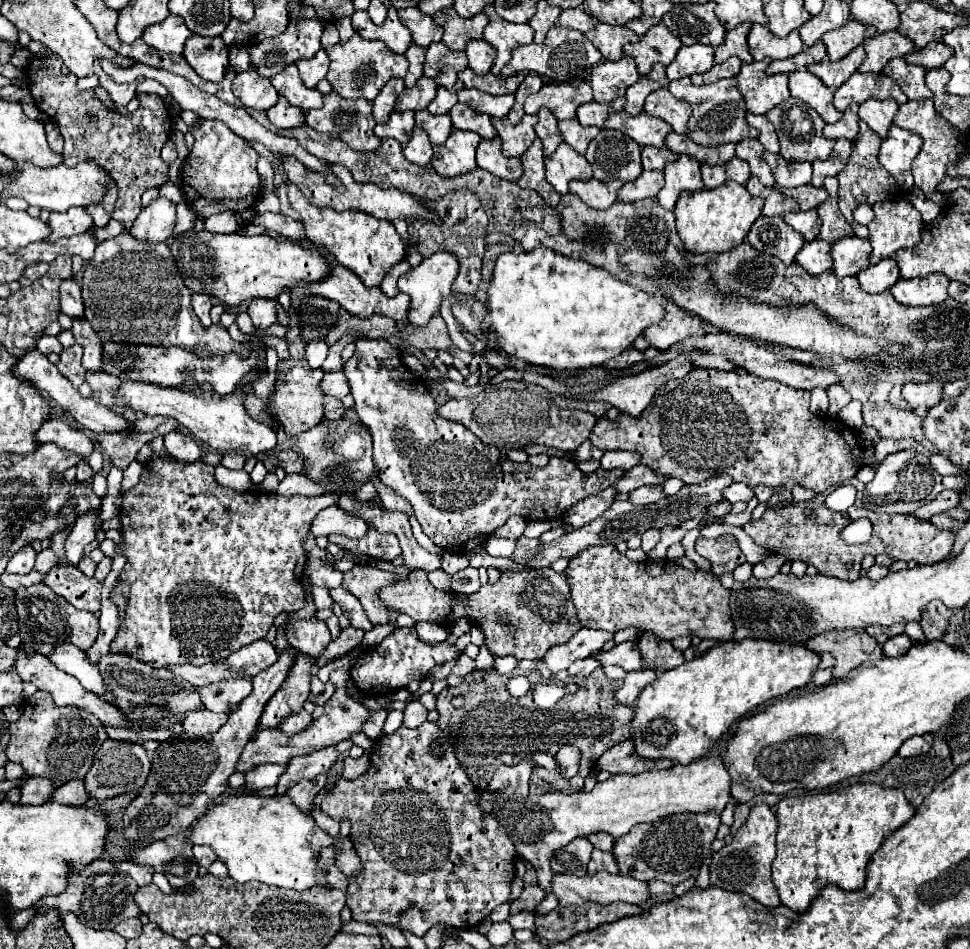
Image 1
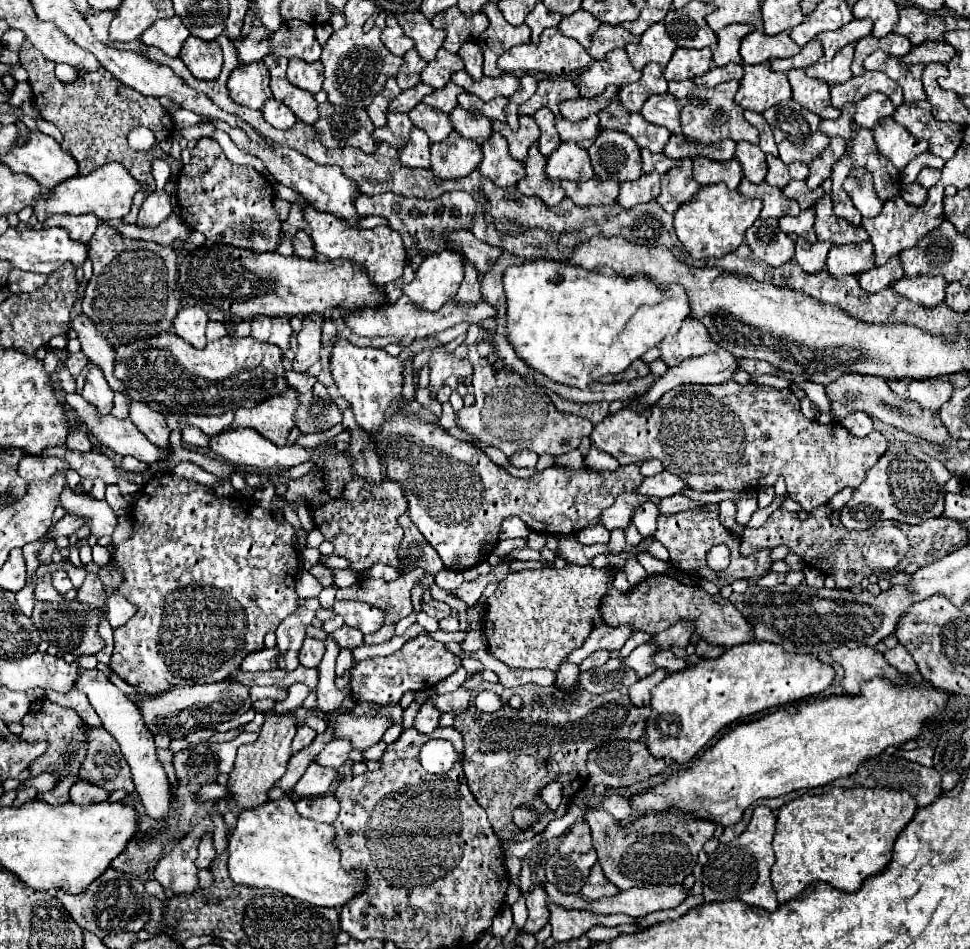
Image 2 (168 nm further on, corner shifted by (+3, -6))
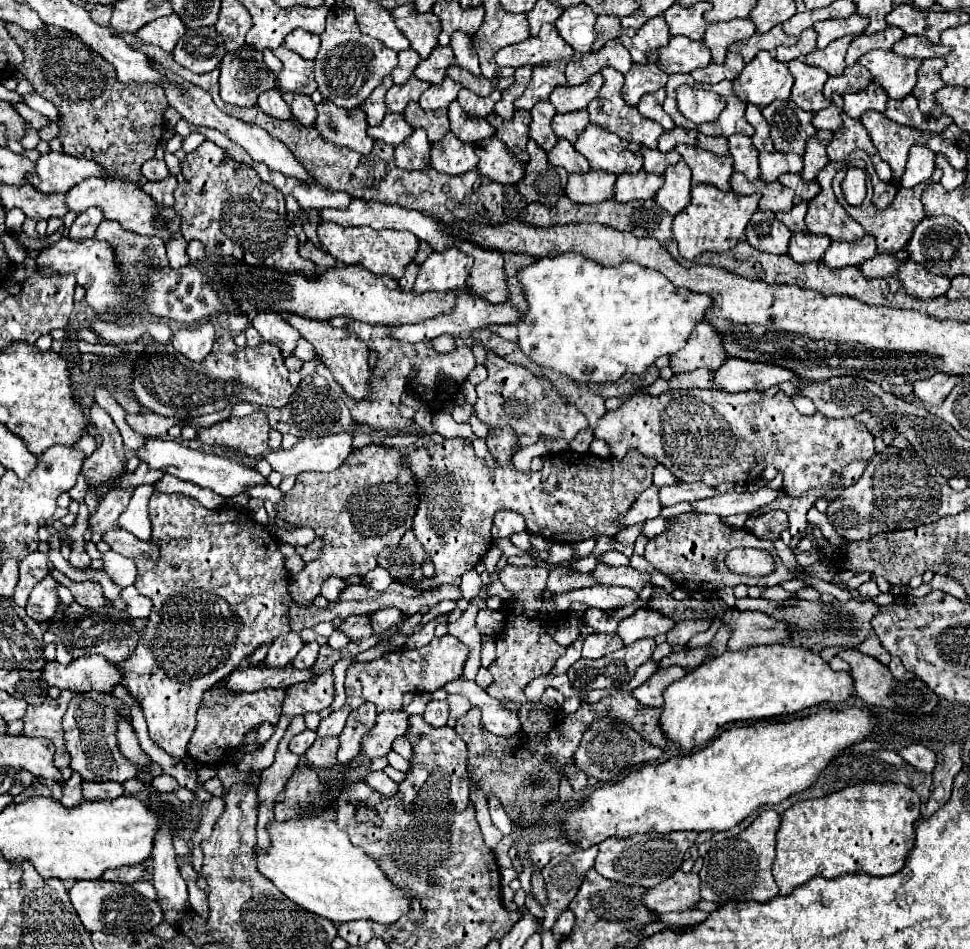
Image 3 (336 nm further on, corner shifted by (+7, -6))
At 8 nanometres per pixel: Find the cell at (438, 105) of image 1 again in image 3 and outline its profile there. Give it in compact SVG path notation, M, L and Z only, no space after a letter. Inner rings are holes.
M449 76L441 82L441 84L433 84L429 90L425 90L421 94L421 108L425 110L439 110L439 108L447 108L455 98L457 98L457 92L461 90L463 86L459 82L453 82Z

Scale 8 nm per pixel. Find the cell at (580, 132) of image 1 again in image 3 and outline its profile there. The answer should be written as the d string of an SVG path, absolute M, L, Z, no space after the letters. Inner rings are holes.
M573 110L567 114L555 114L555 118L553 118L555 134L559 138L567 138L569 142L575 142L587 124L589 124L587 110Z

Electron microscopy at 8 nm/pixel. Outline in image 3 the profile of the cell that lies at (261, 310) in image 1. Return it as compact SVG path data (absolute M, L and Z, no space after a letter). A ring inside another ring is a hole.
M259 312L253 320L253 328L259 330L263 342L277 344L281 352L285 352L285 358L293 354L297 340L301 338L301 334L293 326L285 324L283 316L277 312Z

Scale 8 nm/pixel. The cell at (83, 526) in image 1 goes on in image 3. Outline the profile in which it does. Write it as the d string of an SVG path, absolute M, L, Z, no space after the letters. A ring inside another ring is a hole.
M47 576L45 580L41 580L29 594L27 600L27 614L29 618L33 618L35 622L47 622L53 614L55 614L55 606L57 606L59 598L57 598L57 582Z

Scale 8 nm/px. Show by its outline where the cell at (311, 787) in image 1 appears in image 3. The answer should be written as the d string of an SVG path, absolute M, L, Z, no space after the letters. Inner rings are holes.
M317 738L309 752L305 754L307 764L311 768L331 768L337 762L337 748L339 748L337 738Z

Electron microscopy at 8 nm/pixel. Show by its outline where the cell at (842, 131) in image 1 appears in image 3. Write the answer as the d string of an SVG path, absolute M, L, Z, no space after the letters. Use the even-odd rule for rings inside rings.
M835 96L835 98L831 100L831 106L829 106L829 108L823 108L823 110L815 112L815 116L813 116L813 126L815 126L817 130L831 130L831 132L835 132L837 128L841 128L841 112L843 112L843 108L841 108L841 98Z

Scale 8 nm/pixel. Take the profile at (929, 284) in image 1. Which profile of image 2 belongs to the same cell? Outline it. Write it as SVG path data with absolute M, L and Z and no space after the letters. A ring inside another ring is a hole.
M917 276L917 278L901 278L893 284L893 290L905 296L911 302L921 306L935 306L945 298L947 282L941 276Z

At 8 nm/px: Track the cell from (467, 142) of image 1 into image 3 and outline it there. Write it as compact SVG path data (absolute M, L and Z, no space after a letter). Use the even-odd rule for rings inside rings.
M453 132L431 146L431 166L445 174L465 174L477 166L473 144L461 142Z

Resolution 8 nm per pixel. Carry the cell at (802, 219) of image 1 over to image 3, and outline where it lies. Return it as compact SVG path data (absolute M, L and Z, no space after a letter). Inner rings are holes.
M799 202L799 204L795 204L791 210L775 214L775 218L777 218L779 222L783 222L791 232L803 232L803 230L807 230L807 226L805 226L805 222L803 222L805 214L807 214L807 202Z

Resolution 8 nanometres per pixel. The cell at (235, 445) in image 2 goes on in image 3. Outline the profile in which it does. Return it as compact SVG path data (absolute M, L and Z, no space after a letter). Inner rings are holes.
M351 434L301 438L291 450L271 452L269 464L281 476L295 476L307 470L333 472L345 464L351 450Z

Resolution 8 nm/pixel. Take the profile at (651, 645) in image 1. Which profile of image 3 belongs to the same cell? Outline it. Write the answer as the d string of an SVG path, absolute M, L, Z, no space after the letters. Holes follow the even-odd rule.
M679 620L675 624L675 628L671 632L667 632L667 642L673 646L673 644L679 644L679 646L685 646L691 636L699 634L699 632L705 632L709 630L711 622L709 620Z

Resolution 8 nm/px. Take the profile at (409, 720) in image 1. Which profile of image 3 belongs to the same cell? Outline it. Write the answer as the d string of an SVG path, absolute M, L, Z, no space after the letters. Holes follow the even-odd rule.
M431 700L423 712L423 718L433 726L445 726L447 718L449 718L449 704L439 702L439 700Z

